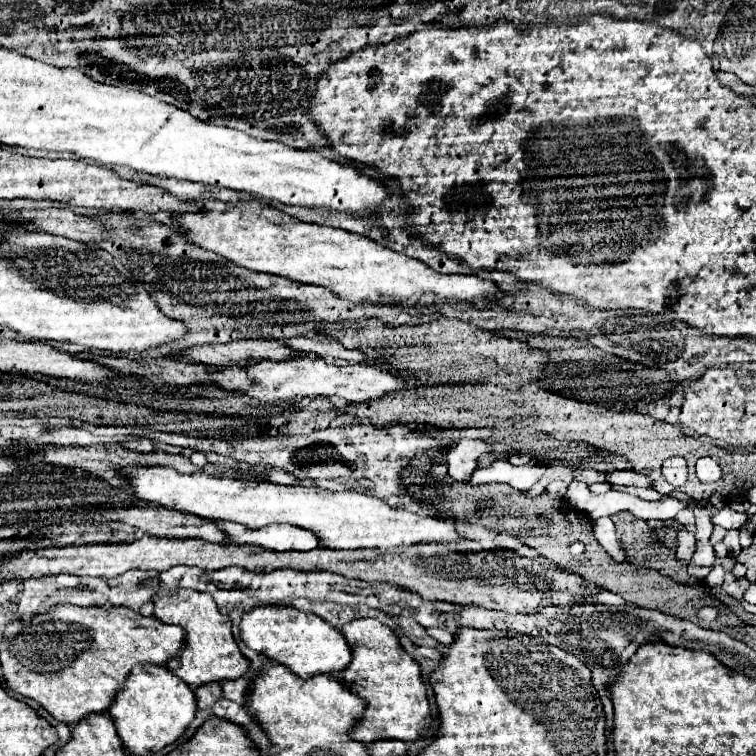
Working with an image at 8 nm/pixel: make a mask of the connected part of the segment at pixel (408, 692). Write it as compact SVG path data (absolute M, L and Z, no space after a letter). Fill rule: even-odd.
M378 619L352 621L342 627L342 633L352 647L354 657L350 665L340 673L340 679L348 683L348 687L368 703L364 717L350 731L352 739L362 743L372 743L380 739L426 739L434 727L432 707L420 675L420 665L400 645L398 635L390 627L382 625Z

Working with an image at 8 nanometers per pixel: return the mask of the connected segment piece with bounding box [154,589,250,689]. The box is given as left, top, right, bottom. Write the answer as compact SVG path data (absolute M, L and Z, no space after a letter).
M180 589L178 593L160 591L154 597L154 607L156 619L160 619L162 623L180 625L186 631L184 649L176 657L176 667L172 669L172 673L178 675L184 683L188 683L190 689L198 689L210 683L222 683L228 679L238 679L250 669L250 661L240 653L238 643L232 637L232 621L228 613L222 613L222 609L214 603L210 593L188 589Z

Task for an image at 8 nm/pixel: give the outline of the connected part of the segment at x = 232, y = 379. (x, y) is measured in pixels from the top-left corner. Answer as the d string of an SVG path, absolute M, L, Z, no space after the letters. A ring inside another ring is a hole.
M298 357L290 361L260 361L246 367L226 367L220 373L216 373L212 383L220 385L222 389L242 391L250 397L270 401L270 403L290 401L294 397L310 397L310 395L328 395L328 397L342 397L352 403L366 403L370 399L380 399L382 395L410 389L408 383L396 371L382 369L376 365L364 365L364 363L336 367L320 357L316 359Z

